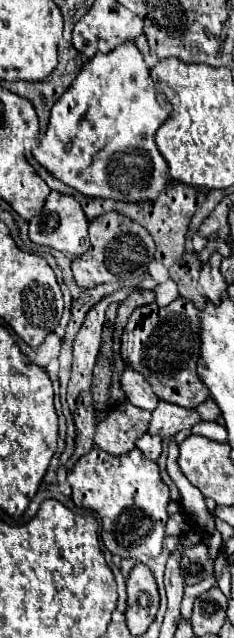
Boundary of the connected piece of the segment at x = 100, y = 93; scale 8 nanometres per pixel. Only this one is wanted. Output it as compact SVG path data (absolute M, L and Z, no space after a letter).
M124 42L108 54L96 54L82 66L74 84L52 108L46 136L36 148L32 148L32 154L54 178L90 198L128 202L152 200L168 182L168 166L154 144L154 134L166 122L170 112L172 106L150 78L150 68L146 66L140 50L134 42Z

